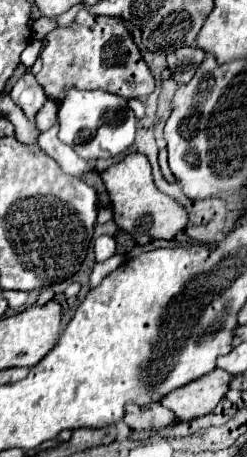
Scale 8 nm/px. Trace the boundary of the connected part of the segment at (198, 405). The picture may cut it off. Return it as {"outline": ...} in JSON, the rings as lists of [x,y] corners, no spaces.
{"outline":[[[214,369],[206,377],[192,381],[190,385],[184,385],[174,393],[168,393],[160,403],[166,409],[174,411],[178,421],[192,421],[210,413],[222,401],[222,397],[230,389],[230,381],[230,373]]]}

